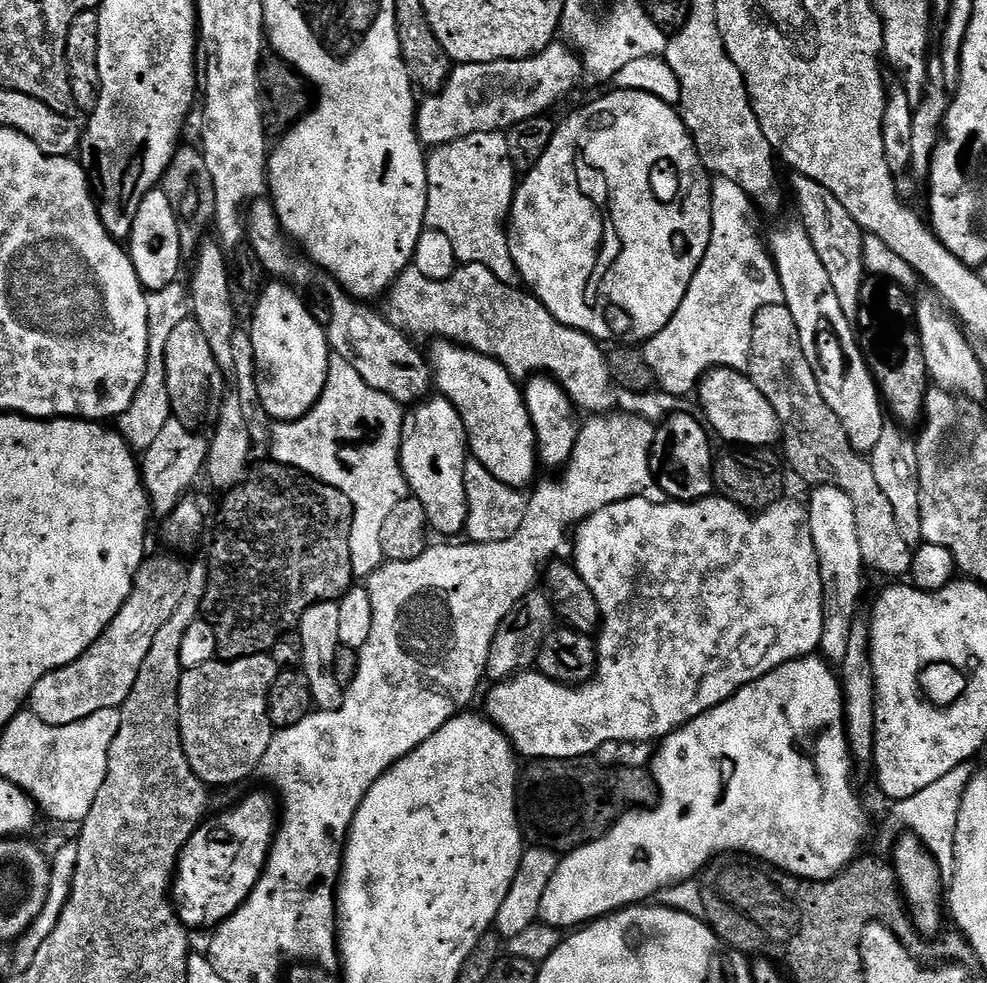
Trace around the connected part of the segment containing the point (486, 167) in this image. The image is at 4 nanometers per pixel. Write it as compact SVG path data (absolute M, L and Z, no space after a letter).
M483 132L458 138L440 148L431 149L428 162L428 197L426 198L425 225L441 231L450 238L454 254L460 264L486 266L494 278L513 286L521 283L520 272L512 257L510 232L506 225L510 220L512 199L516 196L518 173L508 157L508 137L504 132Z

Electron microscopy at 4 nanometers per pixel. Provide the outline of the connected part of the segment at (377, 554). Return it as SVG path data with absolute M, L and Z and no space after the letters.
M332 354L328 358L328 373L326 374L326 386L322 394L308 413L297 420L282 420L273 423L271 459L277 464L285 464L296 468L300 472L312 476L315 480L321 480L324 484L334 485L344 499L350 505L350 523L348 526L348 541L350 542L350 562L352 563L352 575L356 578L367 578L385 563L382 554L380 535L382 534L382 522L386 522L390 510L398 506L398 502L409 499L408 483L404 477L404 471L400 465L400 443L404 441L404 417L405 409L394 398L374 390L374 386L366 386L346 362L346 358Z

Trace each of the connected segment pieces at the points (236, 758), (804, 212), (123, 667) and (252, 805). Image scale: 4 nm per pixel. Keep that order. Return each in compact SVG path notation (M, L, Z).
M268 654L244 656L240 660L215 658L204 665L181 671L176 707L180 717L180 741L190 762L190 770L194 770L205 786L217 784L224 788L227 784L240 784L251 772L253 775L259 769L262 754L266 754L266 746L270 746L274 731L268 717L268 695L277 671L276 663Z
M796 174L791 177L792 192L796 195L796 208L800 211L799 223L804 233L810 238L814 246L814 254L818 254L818 262L826 269L830 277L830 286L834 286L834 294L838 294L838 306L846 314L846 318L855 321L860 315L860 293L866 287L866 273L864 270L864 229L850 218L846 206L826 190L818 182Z
M149 555L140 565L122 610L118 610L94 646L90 646L82 658L46 674L46 678L34 686L30 711L42 722L50 726L70 726L70 722L90 718L98 714L98 710L119 708L126 702L130 690L134 690L138 670L142 670L142 662L146 662L146 654L154 643L154 634L158 634L166 618L170 618L178 602L182 602L184 584L190 572L184 569L182 561L175 560L180 558L172 556Z
M264 792L246 797L237 808L213 820L205 819L181 850L170 895L176 915L185 928L215 929L229 920L254 890L268 861L274 825L278 820L277 801Z

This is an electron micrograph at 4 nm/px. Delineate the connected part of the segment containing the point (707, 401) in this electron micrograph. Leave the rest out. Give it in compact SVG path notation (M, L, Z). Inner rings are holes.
M712 368L699 382L699 396L707 425L715 435L722 436L730 444L769 447L775 439L779 439L780 424L774 408L745 373L732 368Z

